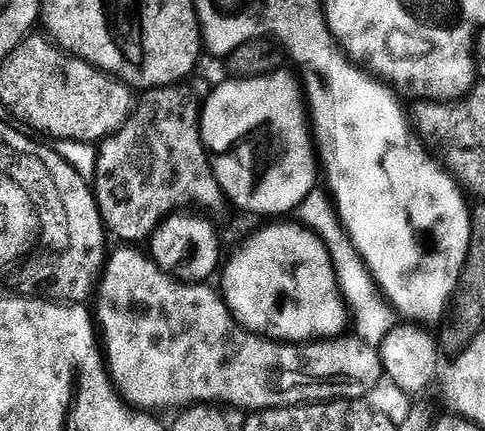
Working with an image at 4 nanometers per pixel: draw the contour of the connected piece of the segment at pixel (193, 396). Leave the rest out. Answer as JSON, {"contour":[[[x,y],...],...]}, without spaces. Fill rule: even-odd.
{"contour":[[[122,244],[117,248],[119,250],[115,254],[113,252],[107,257],[106,268],[103,270],[102,277],[96,287],[96,293],[98,293],[96,326],[100,331],[100,342],[104,347],[104,354],[114,354],[114,364],[108,368],[108,373],[115,386],[122,382],[122,387],[117,390],[118,393],[121,394],[123,390],[126,390],[122,397],[127,403],[131,398],[138,398],[137,409],[139,411],[174,410],[173,412],[181,412],[199,404],[225,404],[227,407],[235,406],[238,410],[246,410],[245,412],[261,412],[279,410],[285,406],[309,406],[316,402],[366,400],[369,399],[372,388],[376,388],[376,384],[384,381],[383,355],[360,337],[350,336],[350,338],[346,338],[347,336],[339,336],[313,342],[296,343],[255,334],[234,319],[234,315],[226,306],[226,299],[215,287],[213,290],[210,284],[191,284],[175,278],[174,275],[162,270],[145,249],[135,248],[130,244]],[[138,362],[142,362],[142,366],[146,366],[146,370],[142,370],[142,374],[138,374],[138,378],[134,378],[134,366],[138,366]]]}

